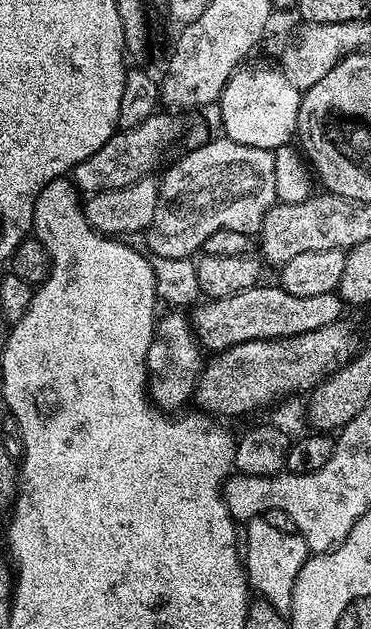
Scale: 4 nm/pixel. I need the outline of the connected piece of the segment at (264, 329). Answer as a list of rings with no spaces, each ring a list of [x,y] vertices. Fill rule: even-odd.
[[[260,283],[237,295],[200,300],[190,310],[189,320],[200,346],[204,350],[218,351],[237,343],[272,341],[278,337],[305,335],[305,331],[329,327],[344,316],[343,309],[345,305],[340,301],[338,292],[298,297],[289,295],[289,291],[279,288],[278,284]]]

